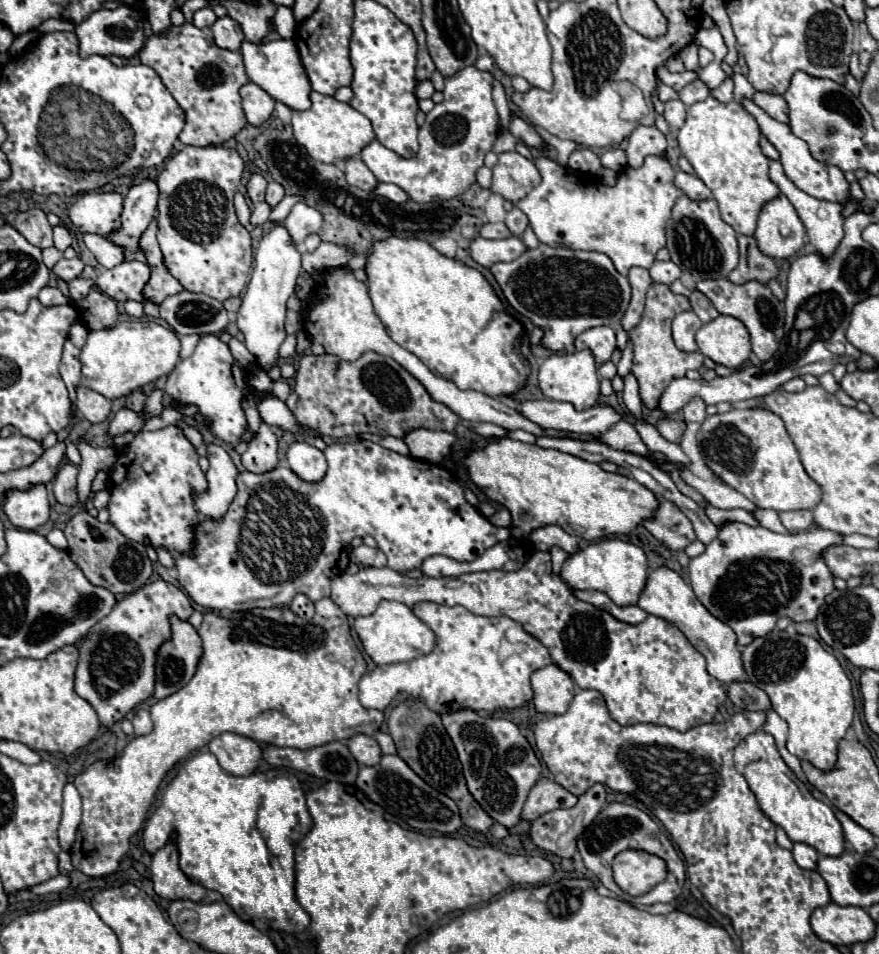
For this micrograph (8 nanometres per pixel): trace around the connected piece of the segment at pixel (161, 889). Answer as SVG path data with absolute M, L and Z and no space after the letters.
M171 835L169 843L161 847L151 861L151 875L155 875L155 893L163 899L191 899L195 903L213 903L221 901L219 893L205 889L201 883L189 879L179 867L179 851L175 845L175 835Z

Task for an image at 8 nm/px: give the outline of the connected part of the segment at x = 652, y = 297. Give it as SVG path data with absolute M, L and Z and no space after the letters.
M653 283L647 291L647 301L645 301L645 311L641 315L641 323L629 331L629 339L633 343L633 375L639 381L639 395L643 403L649 409L657 407L657 401L663 393L663 389L671 383L671 379L683 377L689 369L699 369L703 367L703 353L685 353L675 347L673 337L671 337L671 323L675 315L689 311L691 303L685 295L675 295L667 285Z

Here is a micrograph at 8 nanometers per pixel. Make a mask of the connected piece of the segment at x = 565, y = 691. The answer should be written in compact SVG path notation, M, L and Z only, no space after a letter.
M553 663L531 675L531 687L535 693L533 705L545 715L563 715L577 691L577 685L571 681L571 677L567 677L567 673Z

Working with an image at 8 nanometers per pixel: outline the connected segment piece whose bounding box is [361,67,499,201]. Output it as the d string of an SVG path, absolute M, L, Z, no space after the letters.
M477 67L461 69L445 81L443 103L435 105L419 129L419 153L413 159L403 159L383 147L379 141L367 145L361 153L365 165L381 183L395 183L409 193L413 201L451 199L465 193L475 183L475 171L483 165L483 157L491 151L499 129L499 117L493 105L491 73Z

